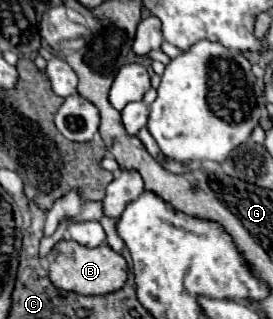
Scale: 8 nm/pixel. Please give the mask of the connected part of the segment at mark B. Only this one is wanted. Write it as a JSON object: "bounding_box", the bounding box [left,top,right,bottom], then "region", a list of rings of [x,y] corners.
{"bounding_box":[47,240,127,294],"region":[[[61,240],[47,254],[47,260],[49,260],[49,278],[61,290],[79,294],[107,294],[107,292],[117,292],[127,280],[125,258],[107,244],[101,244],[97,248],[87,248],[73,240]]]}

